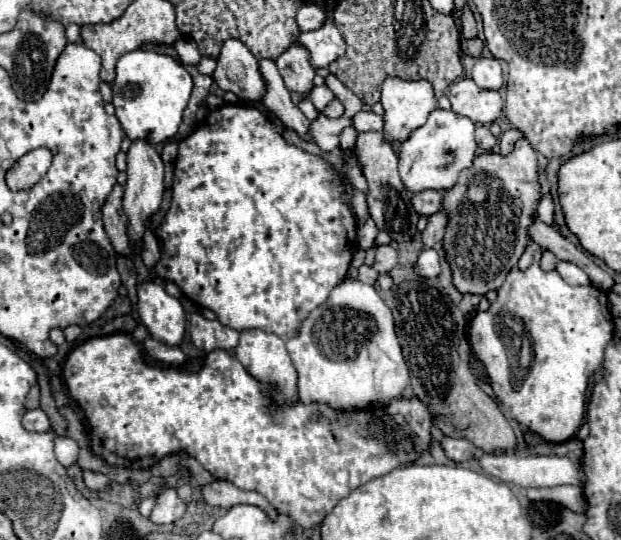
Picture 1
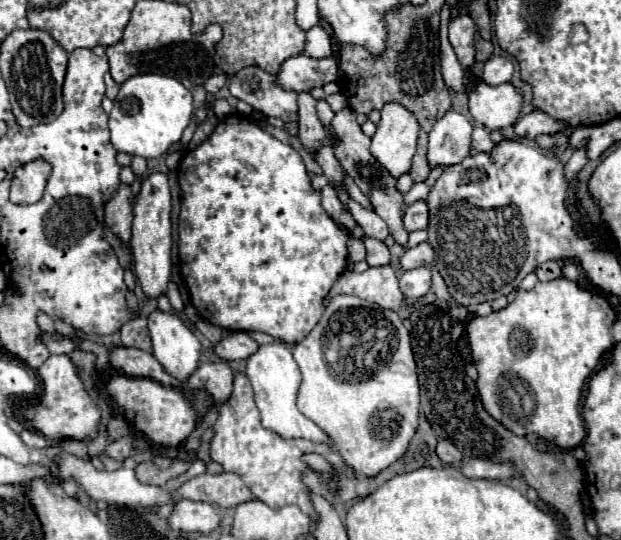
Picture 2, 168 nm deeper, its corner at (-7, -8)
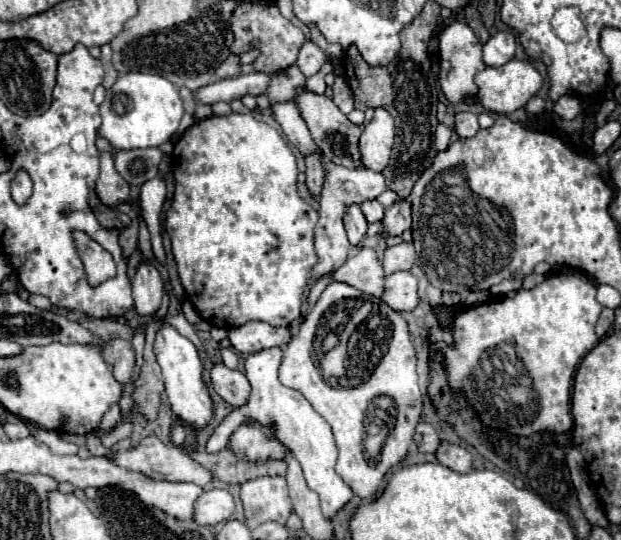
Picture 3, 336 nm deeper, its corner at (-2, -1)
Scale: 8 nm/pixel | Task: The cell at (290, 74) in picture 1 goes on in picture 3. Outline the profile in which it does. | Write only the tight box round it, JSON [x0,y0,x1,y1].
[305,153,325,201]

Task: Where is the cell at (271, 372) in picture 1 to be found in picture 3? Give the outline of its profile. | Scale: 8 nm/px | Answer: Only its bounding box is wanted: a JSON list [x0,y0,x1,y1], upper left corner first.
[207,347,353,519]

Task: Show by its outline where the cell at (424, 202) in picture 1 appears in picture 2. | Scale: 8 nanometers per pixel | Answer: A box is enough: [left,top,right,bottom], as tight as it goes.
[404,200,430,232]

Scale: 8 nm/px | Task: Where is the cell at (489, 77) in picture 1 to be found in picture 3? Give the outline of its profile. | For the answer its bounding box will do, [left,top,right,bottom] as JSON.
[483,31,517,67]

